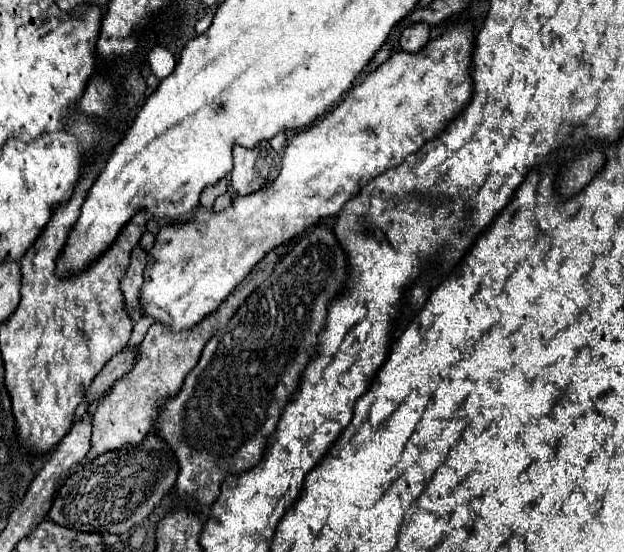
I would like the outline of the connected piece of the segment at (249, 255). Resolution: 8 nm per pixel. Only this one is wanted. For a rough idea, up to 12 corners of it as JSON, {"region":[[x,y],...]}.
{"region":[[473,24],[393,52],[271,188],[163,226],[141,306],[211,314],[471,102]]}

